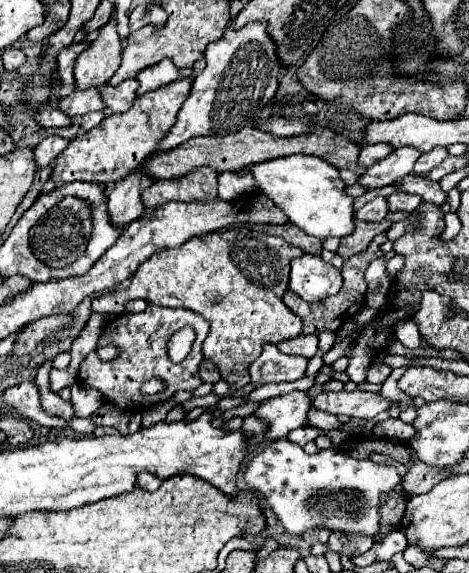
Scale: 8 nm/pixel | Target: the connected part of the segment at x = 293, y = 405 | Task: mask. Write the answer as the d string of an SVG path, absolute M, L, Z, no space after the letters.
M294 391L282 397L274 397L264 401L256 415L270 423L270 429L266 431L266 437L280 439L286 437L292 429L304 427L306 413L310 409L310 393L308 391Z

